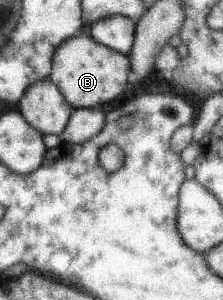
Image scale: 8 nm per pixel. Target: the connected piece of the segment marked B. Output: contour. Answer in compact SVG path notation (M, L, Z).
M86 33L68 37L53 53L53 65L48 79L57 83L63 99L73 109L98 107L125 92L125 85L130 77L129 59L122 53L113 51L97 43Z

